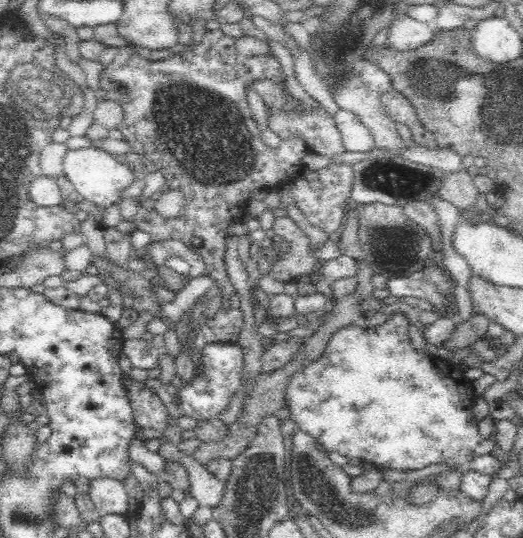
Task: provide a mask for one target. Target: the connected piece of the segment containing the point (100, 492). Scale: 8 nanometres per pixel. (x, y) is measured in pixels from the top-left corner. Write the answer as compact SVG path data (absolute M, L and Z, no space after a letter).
M95 477L89 481L87 495L103 514L127 514L132 510L128 505L128 493L120 480L113 477Z

